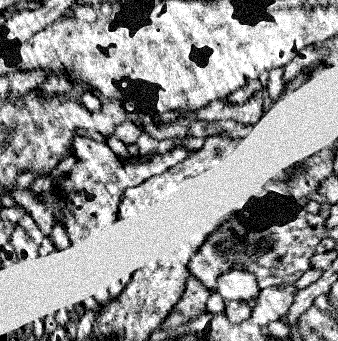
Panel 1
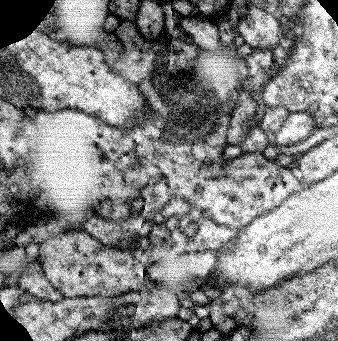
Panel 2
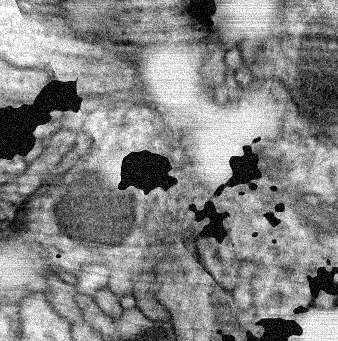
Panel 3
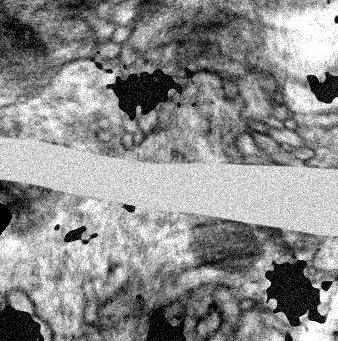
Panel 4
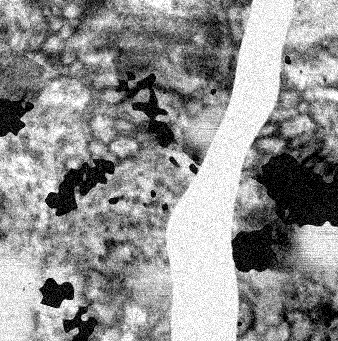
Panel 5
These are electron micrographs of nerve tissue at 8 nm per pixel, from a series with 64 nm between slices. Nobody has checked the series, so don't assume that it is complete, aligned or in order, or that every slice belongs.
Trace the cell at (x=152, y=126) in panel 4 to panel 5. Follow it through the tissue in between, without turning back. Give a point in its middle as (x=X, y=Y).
(x=124, y=146)

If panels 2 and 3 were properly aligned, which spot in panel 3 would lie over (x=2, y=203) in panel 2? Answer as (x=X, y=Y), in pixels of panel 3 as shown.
(x=337, y=256)

